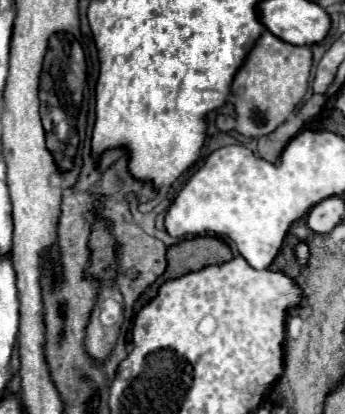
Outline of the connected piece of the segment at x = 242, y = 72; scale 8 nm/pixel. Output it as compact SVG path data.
M264 29L230 85L234 95L238 133L246 137L264 137L272 133L280 123L284 123L284 119L306 93L310 67L312 53L308 47L286 43Z

